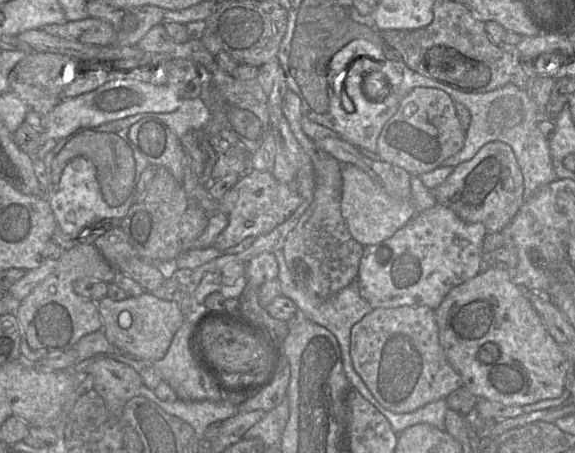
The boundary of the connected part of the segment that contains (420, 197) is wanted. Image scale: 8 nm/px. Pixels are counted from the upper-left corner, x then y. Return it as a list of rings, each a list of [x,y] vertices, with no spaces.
[[[441,83],[440,85],[444,86],[444,92],[455,103],[461,103],[469,110],[471,122],[461,151],[444,160],[441,167],[431,172],[410,176],[411,198],[416,214],[437,204],[431,190],[441,185],[457,165],[471,160],[485,144],[493,141],[501,141],[512,148],[524,179],[524,201],[540,188],[558,179],[549,149],[550,138],[546,138],[538,129],[540,113],[527,90],[507,84],[490,92],[474,94],[460,92]]]

